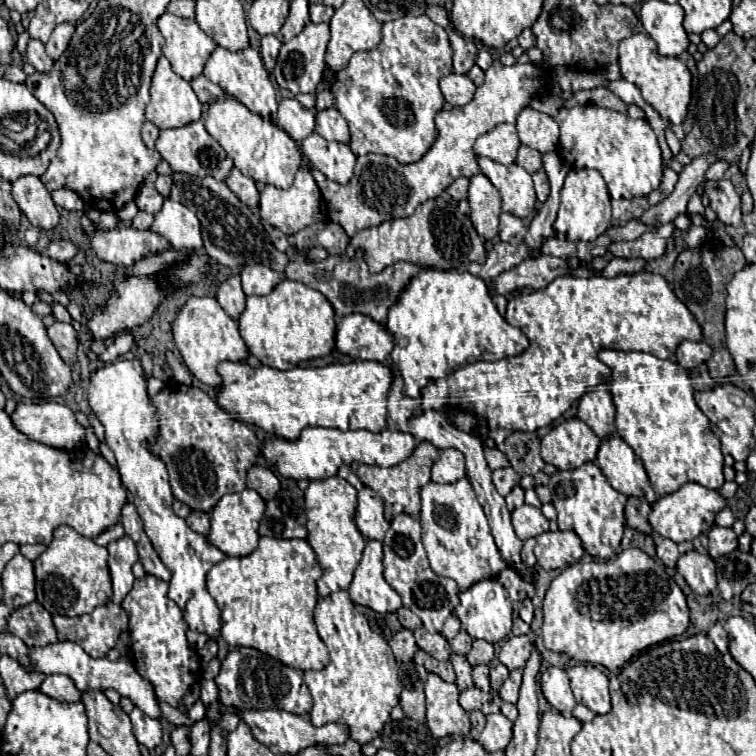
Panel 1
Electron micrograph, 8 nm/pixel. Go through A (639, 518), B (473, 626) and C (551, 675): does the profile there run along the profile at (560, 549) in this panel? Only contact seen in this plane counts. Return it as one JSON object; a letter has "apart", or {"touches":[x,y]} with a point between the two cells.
{"A":"apart","B":"apart","C":"apart"}

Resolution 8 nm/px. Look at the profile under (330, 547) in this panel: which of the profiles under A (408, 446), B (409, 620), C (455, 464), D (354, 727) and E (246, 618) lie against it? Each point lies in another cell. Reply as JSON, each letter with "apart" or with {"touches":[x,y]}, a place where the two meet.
{"A":{"touches":[323,478]},"B":"apart","C":"apart","D":{"touches":[333,592]},"E":{"touches":[317,563]}}

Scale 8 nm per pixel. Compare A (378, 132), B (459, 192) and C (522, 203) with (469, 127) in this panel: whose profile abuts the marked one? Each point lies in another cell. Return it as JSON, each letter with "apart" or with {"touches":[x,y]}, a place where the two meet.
{"A":{"touches":[411,162]},"B":{"touches":[456,179]},"C":{"touches":[478,164]}}

